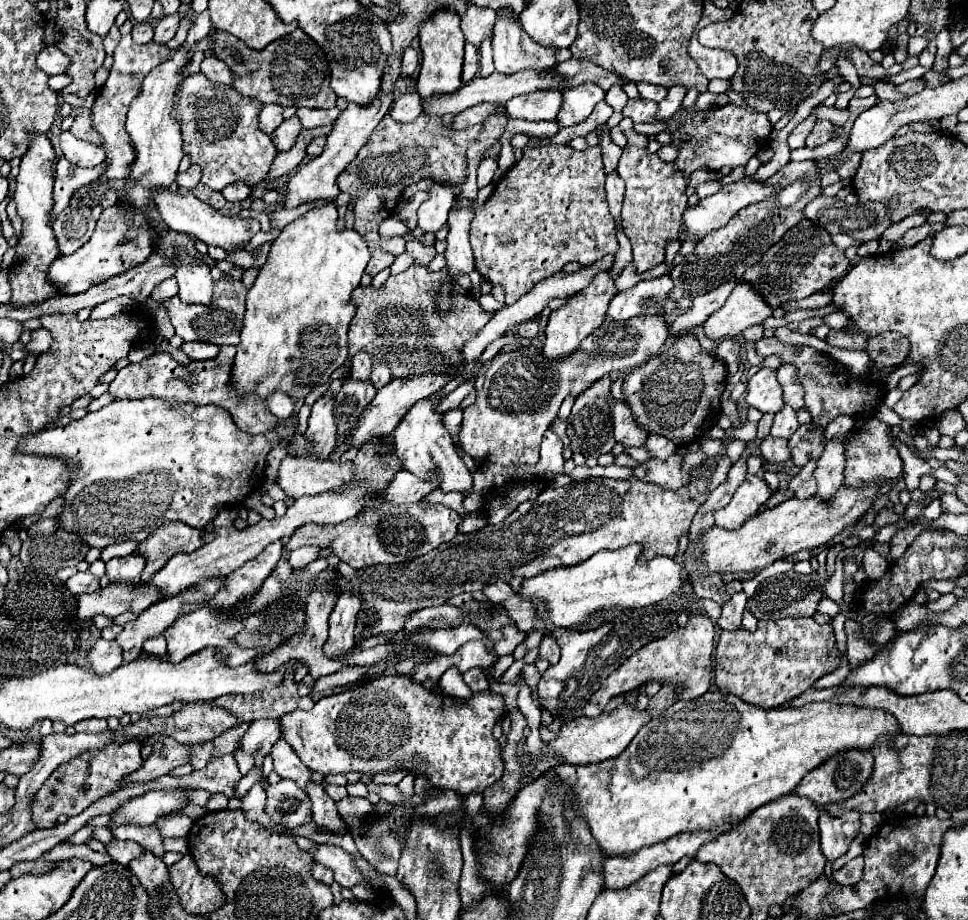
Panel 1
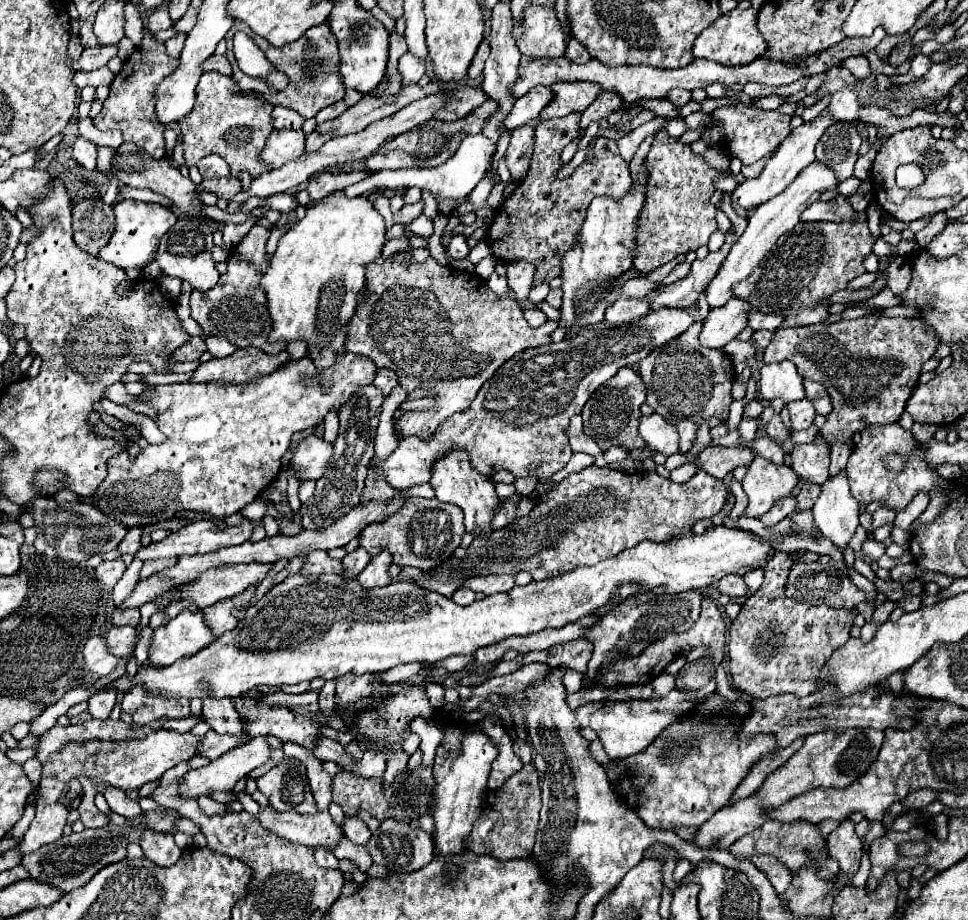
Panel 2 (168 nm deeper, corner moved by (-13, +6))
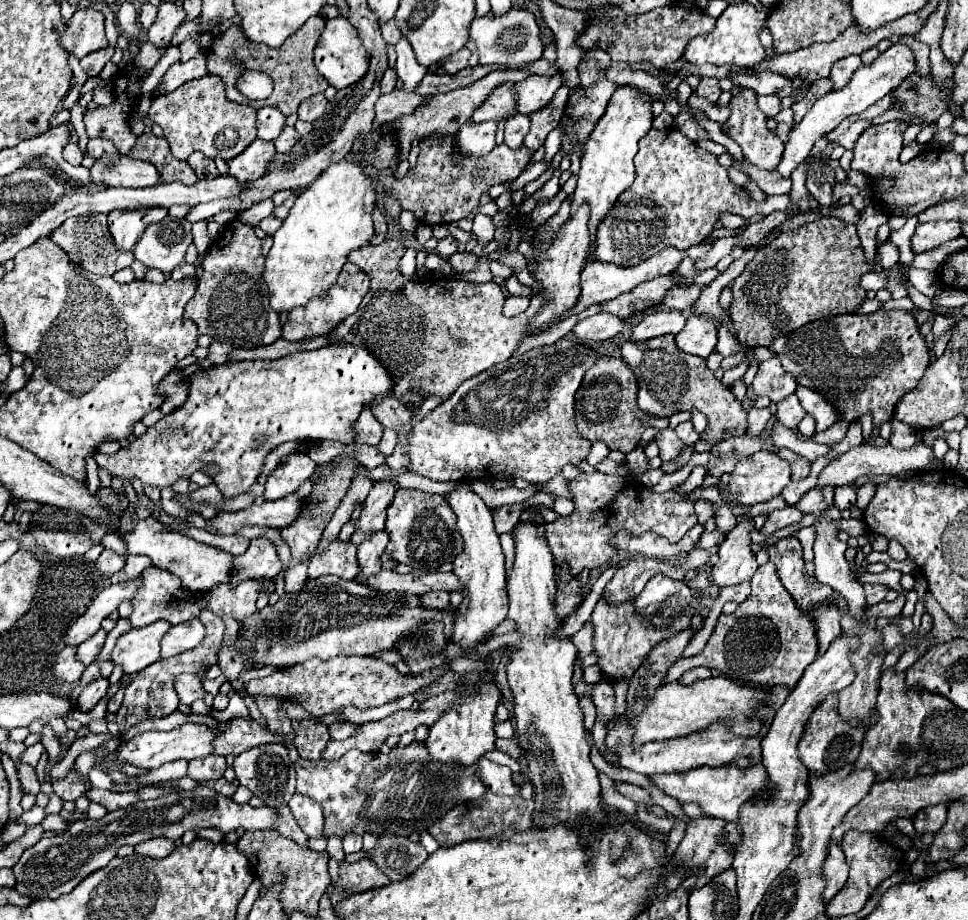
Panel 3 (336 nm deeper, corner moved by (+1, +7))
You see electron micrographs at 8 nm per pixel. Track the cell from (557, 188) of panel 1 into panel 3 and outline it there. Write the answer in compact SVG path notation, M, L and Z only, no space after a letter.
M563 80L557 96L553 96L553 100L545 108L541 108L541 112L533 112L533 116L529 116L531 118L531 130L523 142L527 148L537 150L539 146L545 144L547 132L557 128L561 112L565 112L567 96L569 96L569 84L567 84L567 80Z

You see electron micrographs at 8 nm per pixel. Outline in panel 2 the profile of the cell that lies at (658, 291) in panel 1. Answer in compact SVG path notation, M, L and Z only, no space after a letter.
M647 295L645 297L619 297L615 303L611 303L605 311L605 321L613 325L623 325L623 323L633 323L641 317L645 317L651 311L647 305Z

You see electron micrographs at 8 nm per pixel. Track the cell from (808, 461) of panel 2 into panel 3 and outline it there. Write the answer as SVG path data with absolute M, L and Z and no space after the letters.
M781 448L779 456L785 458L785 460L789 460L791 470L793 470L791 480L803 480L803 478L809 476L809 472L811 472L811 462L809 462L807 458L803 458L803 456L799 456L799 454L787 450L787 448Z

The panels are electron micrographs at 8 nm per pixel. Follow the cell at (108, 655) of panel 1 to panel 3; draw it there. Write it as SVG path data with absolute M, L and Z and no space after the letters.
M63 648L53 664L53 674L65 682L77 682L85 670L85 666L75 658L77 648Z

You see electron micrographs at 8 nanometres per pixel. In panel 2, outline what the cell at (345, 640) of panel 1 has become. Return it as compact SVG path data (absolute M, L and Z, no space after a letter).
M381 551L377 557L373 557L359 575L359 583L363 585L363 589L375 589L391 583L391 577L387 573L389 565L391 565L391 555L387 551Z

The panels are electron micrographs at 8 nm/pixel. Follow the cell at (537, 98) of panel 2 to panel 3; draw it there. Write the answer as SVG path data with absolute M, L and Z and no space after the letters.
M501 84L497 86L491 96L485 100L485 104L481 104L481 108L477 108L477 112L473 112L471 120L473 122L485 122L485 120L503 120L503 118L511 118L515 116L515 92L509 84Z

